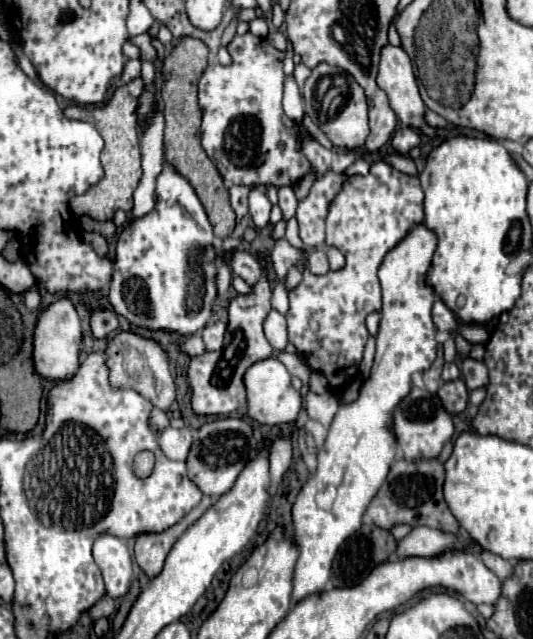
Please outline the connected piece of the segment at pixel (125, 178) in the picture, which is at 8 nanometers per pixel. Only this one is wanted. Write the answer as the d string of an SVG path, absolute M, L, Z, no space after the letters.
M141 77L129 81L123 87L117 87L111 101L103 107L67 107L65 109L65 117L67 119L75 119L75 121L89 121L93 123L103 141L105 141L105 149L101 155L101 165L105 175L99 179L99 183L95 183L93 187L89 187L83 195L75 195L69 201L69 207L73 211L75 217L81 215L91 215L97 221L107 221L113 219L117 209L129 211L133 205L133 191L139 185L139 177L141 177L141 161L139 161L139 139L137 139L137 107L139 107L139 97L143 93L143 81Z

